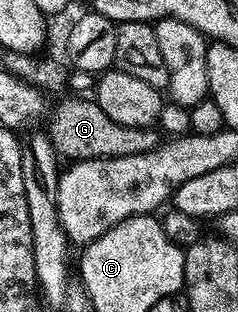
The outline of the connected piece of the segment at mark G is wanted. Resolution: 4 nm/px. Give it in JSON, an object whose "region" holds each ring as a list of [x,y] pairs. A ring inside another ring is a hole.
{"region":[[[61,97],[56,107],[47,115],[48,127],[46,133],[52,141],[61,159],[79,160],[81,158],[117,158],[132,156],[138,152],[148,152],[160,145],[162,138],[155,129],[130,128],[126,124],[118,124],[118,120],[110,120],[102,108],[91,97],[66,98]]]}

